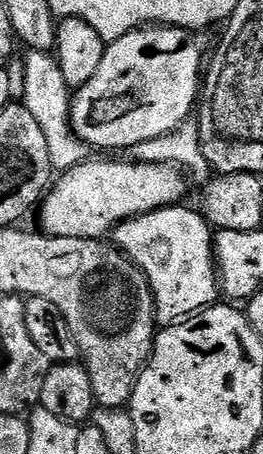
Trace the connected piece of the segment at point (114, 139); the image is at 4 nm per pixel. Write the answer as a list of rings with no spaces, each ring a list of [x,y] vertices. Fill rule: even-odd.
[[[146,25],[138,27],[136,31],[127,32],[125,36],[110,42],[103,53],[103,61],[99,65],[95,77],[87,81],[87,85],[76,88],[69,105],[69,126],[73,134],[78,135],[90,148],[102,147],[105,153],[121,153],[124,149],[131,149],[143,141],[151,141],[155,137],[163,137],[168,131],[174,131],[194,114],[195,104],[199,99],[199,84],[203,79],[203,59],[201,63],[201,47],[197,44],[198,36],[194,32],[186,31],[184,27],[171,27],[168,25]]]

